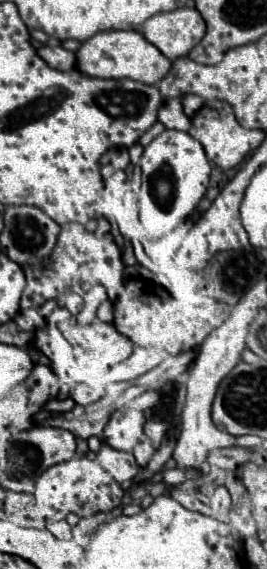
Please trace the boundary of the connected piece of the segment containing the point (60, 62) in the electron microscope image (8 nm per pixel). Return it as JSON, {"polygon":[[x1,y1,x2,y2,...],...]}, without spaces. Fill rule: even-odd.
{"polygon":[[42,46,38,54,56,70,72,70,78,66,78,58,74,52,62,46]]}

